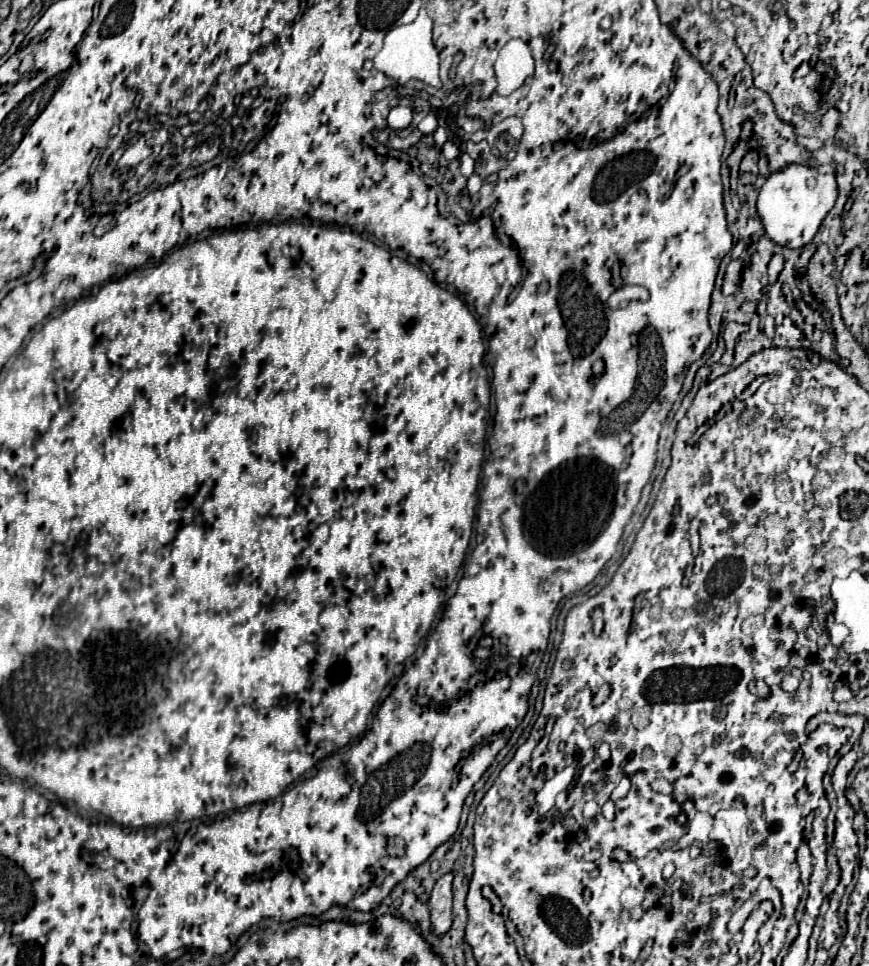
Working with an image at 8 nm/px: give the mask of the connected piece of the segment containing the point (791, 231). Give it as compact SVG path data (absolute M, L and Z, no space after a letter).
M790 163L768 175L758 195L758 215L766 229L766 235L778 245L800 249L812 241L820 223L834 207L838 197L836 175L820 173L816 167L802 163Z

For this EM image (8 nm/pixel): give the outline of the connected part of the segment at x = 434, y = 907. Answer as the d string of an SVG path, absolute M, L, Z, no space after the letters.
M444 873L430 895L430 915L436 935L444 935L452 925L452 873Z

